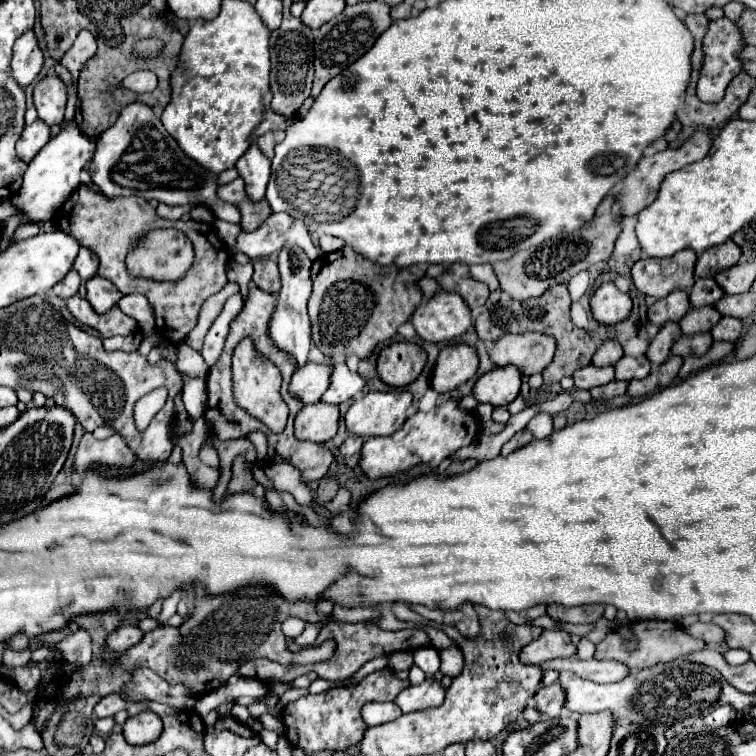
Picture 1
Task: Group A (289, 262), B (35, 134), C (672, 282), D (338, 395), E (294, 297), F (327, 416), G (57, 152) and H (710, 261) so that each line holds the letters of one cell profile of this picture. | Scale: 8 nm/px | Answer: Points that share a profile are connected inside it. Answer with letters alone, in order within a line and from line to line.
A E
B
C
D
F
G
H

